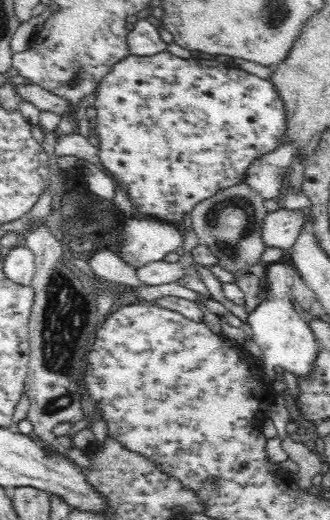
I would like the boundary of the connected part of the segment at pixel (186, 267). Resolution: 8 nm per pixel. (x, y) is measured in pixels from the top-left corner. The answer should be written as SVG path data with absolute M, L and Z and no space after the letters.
M194 229L187 231L184 236L183 252L177 263L155 261L137 267L137 276L144 286L163 286L178 284L178 281L196 272L194 249L202 243Z

